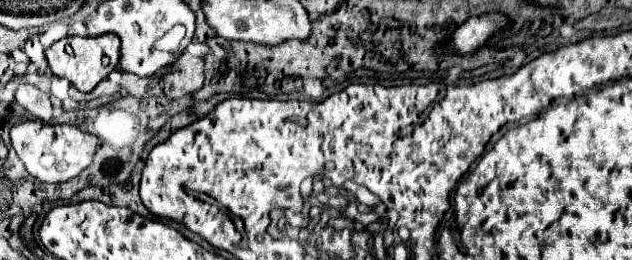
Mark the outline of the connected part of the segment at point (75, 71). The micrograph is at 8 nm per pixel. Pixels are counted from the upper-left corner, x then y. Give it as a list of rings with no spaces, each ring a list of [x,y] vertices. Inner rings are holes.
[[[112,33],[98,35],[98,37],[66,37],[46,49],[46,59],[56,77],[64,77],[78,91],[90,93],[118,65],[118,57],[120,57],[118,47],[120,47],[120,39]],[[66,45],[72,47],[72,53],[66,53]],[[104,57],[108,57],[108,63],[102,63]]]

